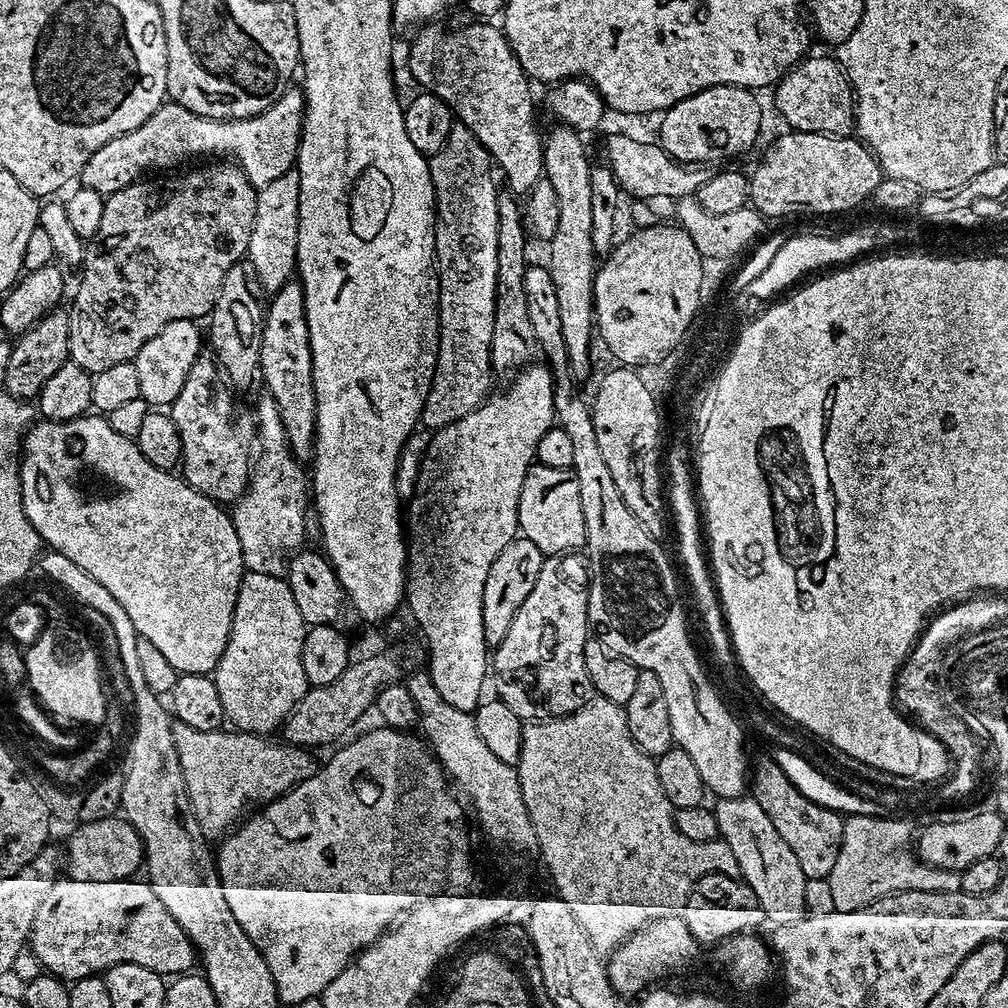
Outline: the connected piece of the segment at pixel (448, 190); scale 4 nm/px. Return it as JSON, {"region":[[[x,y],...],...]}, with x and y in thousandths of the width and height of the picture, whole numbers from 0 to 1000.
{"region":[[[455,121],[449,122],[442,145],[438,145],[438,149],[430,153],[425,164],[429,174],[429,184],[433,189],[433,273],[437,276],[437,338],[433,348],[433,366],[416,415],[416,420],[426,427],[436,427],[462,415],[462,411],[466,411],[475,401],[480,400],[486,387],[484,380],[490,377],[488,332],[490,331],[490,304],[492,303],[492,277],[494,276],[494,186],[492,187],[491,181],[488,180],[488,167],[490,171],[489,160],[478,145],[478,141],[474,141],[474,137],[470,137],[470,133],[466,133],[466,129],[462,129],[462,125]]]}

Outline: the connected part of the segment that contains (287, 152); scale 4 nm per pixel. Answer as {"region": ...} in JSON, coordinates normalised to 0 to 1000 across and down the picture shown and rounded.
{"region":[[[287,86],[286,90],[272,101],[260,113],[249,115],[243,119],[209,119],[203,115],[192,113],[185,109],[185,105],[164,101],[157,110],[149,113],[137,129],[129,129],[93,149],[93,153],[85,161],[81,172],[81,183],[84,187],[97,188],[104,196],[112,194],[117,188],[135,182],[150,167],[171,167],[174,163],[179,163],[182,159],[187,159],[189,155],[206,155],[202,157],[225,157],[233,161],[238,170],[256,188],[272,177],[280,177],[280,173],[291,170],[294,162],[294,150],[298,147],[298,126],[302,124],[302,93],[297,86]]]}

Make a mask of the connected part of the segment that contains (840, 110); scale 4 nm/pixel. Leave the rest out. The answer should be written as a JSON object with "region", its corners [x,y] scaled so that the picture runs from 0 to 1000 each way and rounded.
{"region":[[[799,55],[768,84],[770,111],[787,131],[841,133],[847,127],[847,92],[842,76],[821,56]]]}

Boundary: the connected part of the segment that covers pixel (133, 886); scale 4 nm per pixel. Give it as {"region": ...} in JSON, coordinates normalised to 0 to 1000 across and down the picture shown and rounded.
{"region":[[[58,871],[54,879],[50,879],[50,887],[46,887],[42,899],[38,899],[30,930],[30,943],[45,965],[59,968],[64,974],[102,966],[115,956],[145,958],[145,962],[153,962],[158,968],[171,970],[176,966],[189,965],[190,955],[193,957],[196,952],[185,923],[169,911],[169,903],[161,899],[157,887],[153,887],[143,871],[109,875],[77,875],[70,871]]]}

